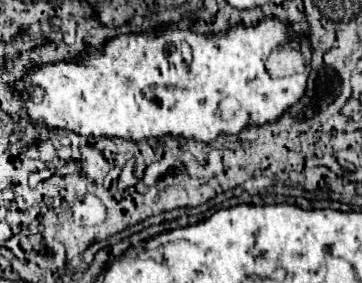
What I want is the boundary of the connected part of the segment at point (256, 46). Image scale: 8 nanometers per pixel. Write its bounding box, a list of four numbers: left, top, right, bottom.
[24,17,310,143]

